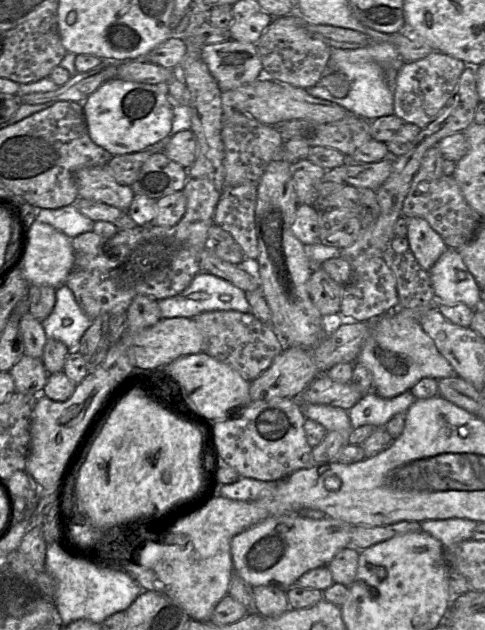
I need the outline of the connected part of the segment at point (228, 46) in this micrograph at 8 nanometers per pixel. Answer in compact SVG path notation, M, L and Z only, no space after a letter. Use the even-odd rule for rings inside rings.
M229 40L207 44L201 49L202 60L217 81L221 92L237 89L263 77L263 67L255 44Z

